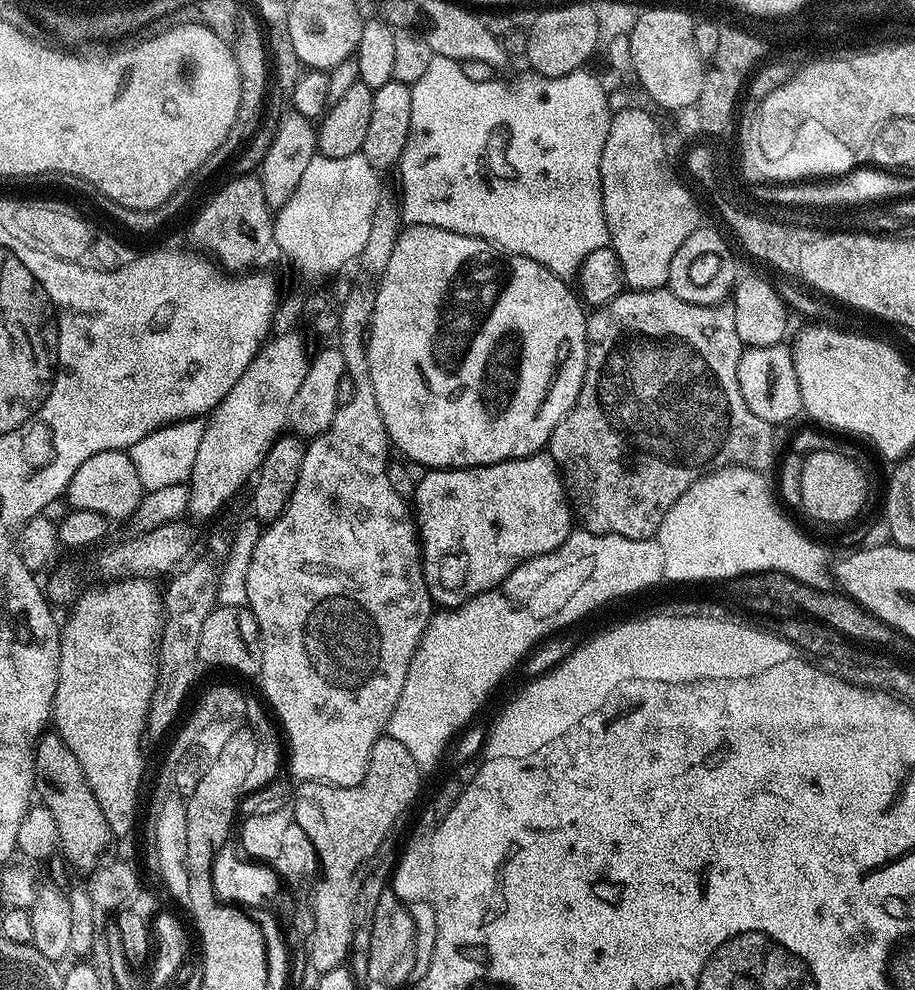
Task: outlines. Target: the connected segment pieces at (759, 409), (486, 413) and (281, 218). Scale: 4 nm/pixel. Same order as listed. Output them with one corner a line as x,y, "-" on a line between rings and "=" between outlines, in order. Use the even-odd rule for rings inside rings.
787,343
745,347
738,358
738,386
742,390
742,398
746,398
746,406
750,406
750,410
754,410
754,414
767,424
779,426
801,415
798,374
794,374
792,350
=
413,224
405,227
394,246
394,254
390,254
386,274
382,274
380,279
372,323
366,333
374,398
378,398
378,410
395,451
397,448
402,455
409,456
404,458
413,465
425,464
423,467
428,470
479,468
481,464
497,464
503,460
521,460
523,456
537,455
547,445
552,431
564,421
564,415
575,406
588,356
586,308
579,295
573,289
572,292
568,289
568,284
565,277
556,276
546,270
546,266
525,256
509,256
485,240
434,226
=
359,152
345,158
330,159
317,154
306,166
298,187
291,194
284,207
277,209
273,217
273,243
288,257
292,258
295,266
303,275
303,280
319,287
325,278
332,277
346,264
351,265
366,246
370,225
373,221
374,210
381,199
380,174
370,166
363,153

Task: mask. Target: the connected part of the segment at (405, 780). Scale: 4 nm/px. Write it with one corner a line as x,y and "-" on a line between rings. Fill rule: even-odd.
390,735
381,736
372,747
372,757
368,759
366,778
360,785
349,788
338,788
323,780
305,780
297,783
294,788
294,805
296,815
294,821
306,832
307,838
313,843
319,860
318,883
315,885
316,897
310,900
313,914
313,932
310,937
310,947
307,949
307,963
314,970
323,974
341,967
349,959
352,951
352,915
356,909
356,893
358,891
358,876
356,871
363,869
372,857
381,851
380,844
389,839
389,832
380,832
380,820
368,820
368,812
372,812
372,804
380,804
380,812
384,812
384,804
388,804
388,816
399,821
403,812
416,800
420,792
420,767
414,762
413,756
406,751
406,746

